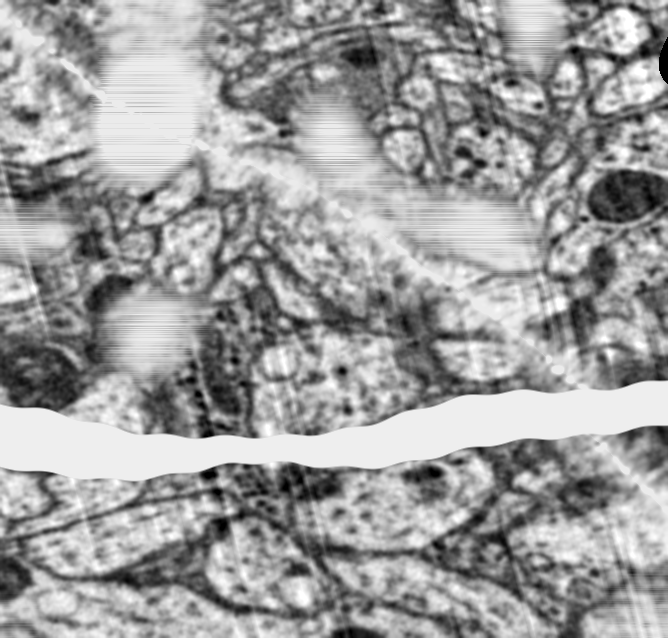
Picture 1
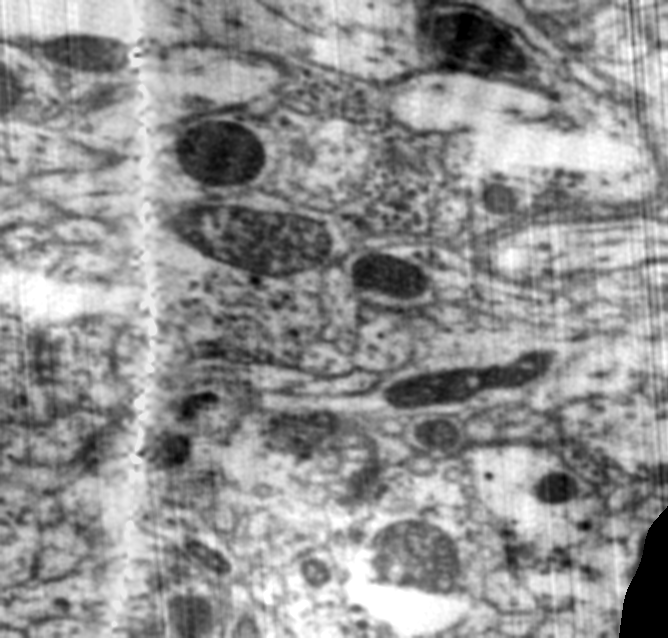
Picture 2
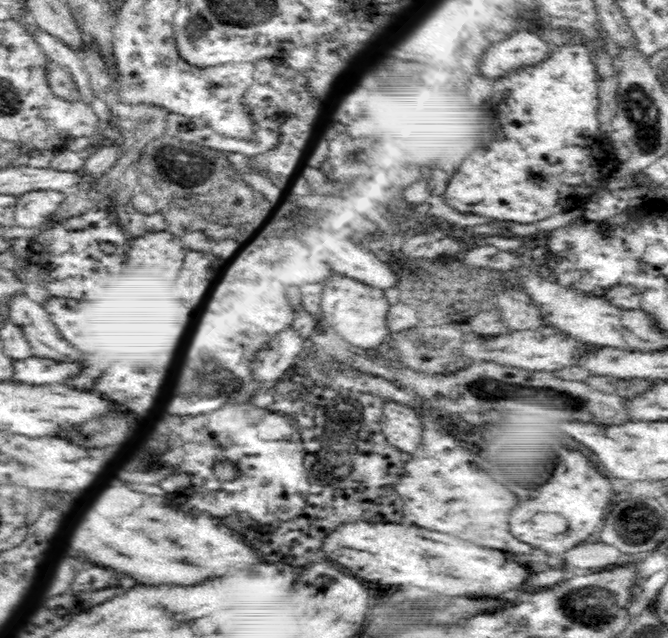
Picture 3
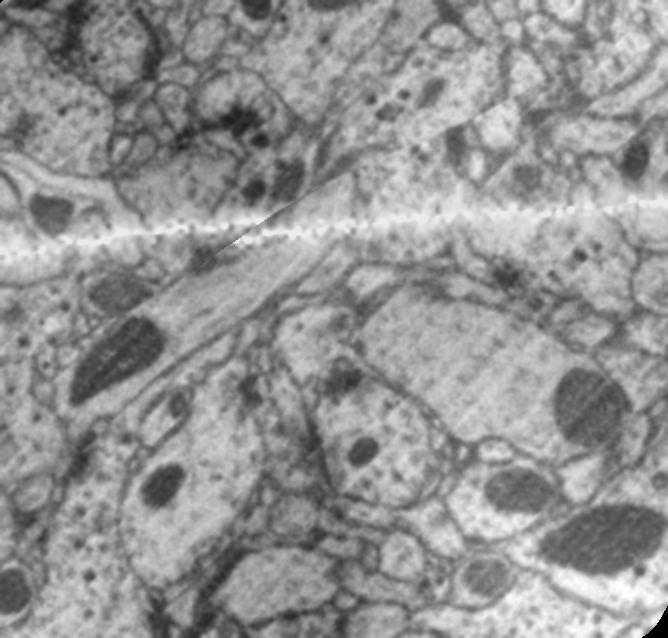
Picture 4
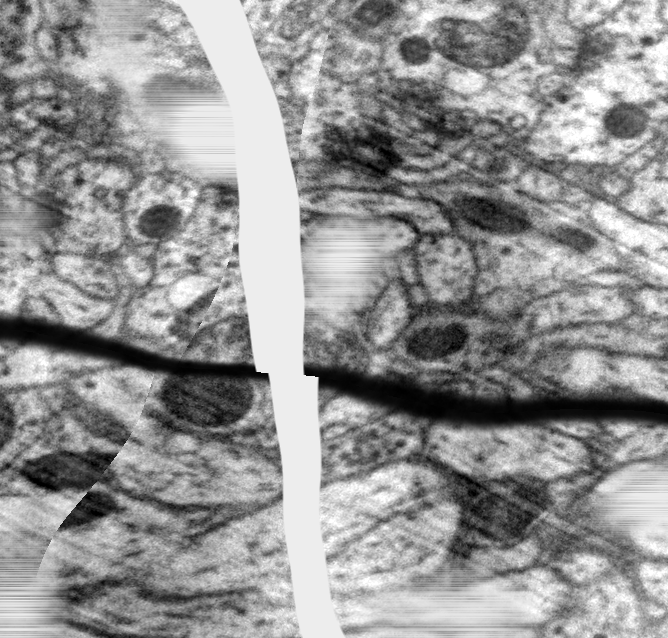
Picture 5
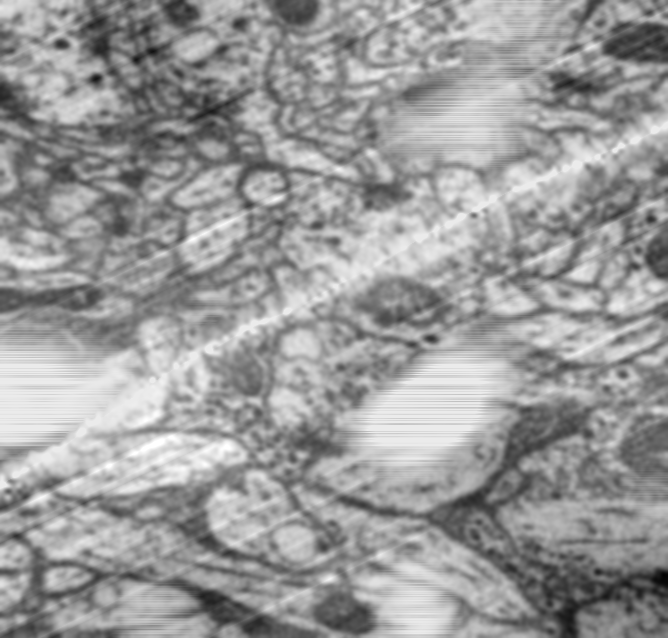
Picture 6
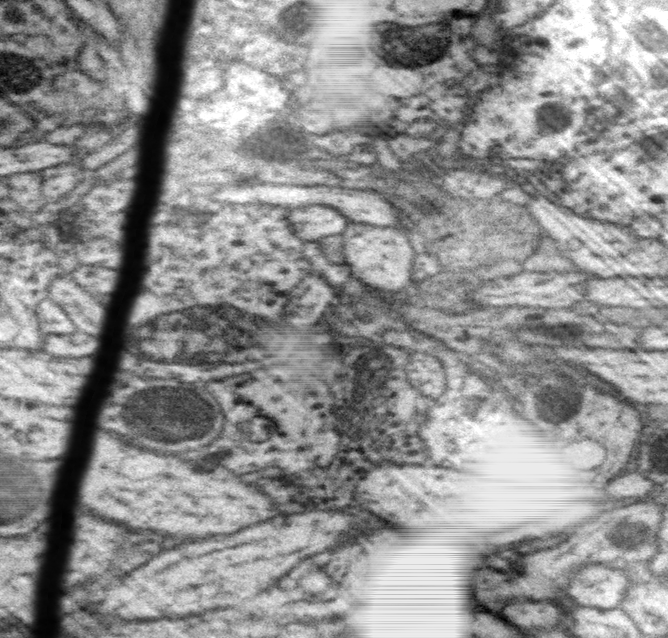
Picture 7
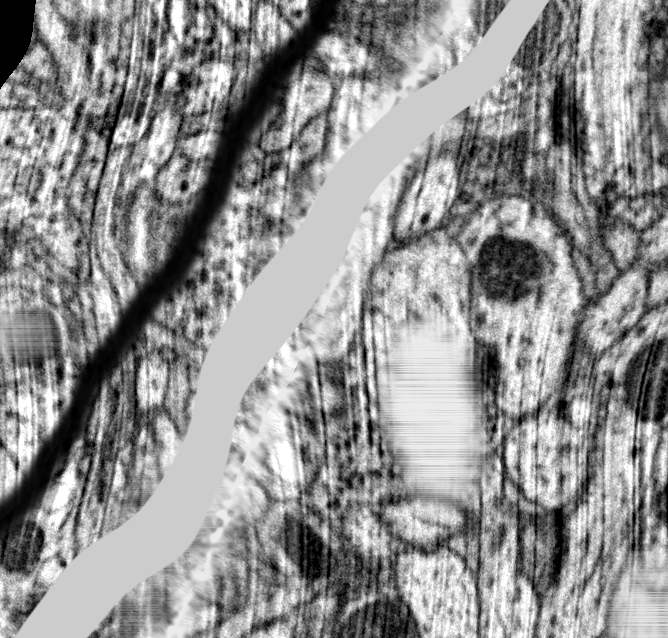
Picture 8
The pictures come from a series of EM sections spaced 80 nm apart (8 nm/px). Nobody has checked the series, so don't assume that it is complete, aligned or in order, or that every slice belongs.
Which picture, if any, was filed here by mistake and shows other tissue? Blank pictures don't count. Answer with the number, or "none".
4

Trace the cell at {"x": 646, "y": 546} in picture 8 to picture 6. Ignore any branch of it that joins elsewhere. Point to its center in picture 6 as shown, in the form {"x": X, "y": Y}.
{"x": 189, "y": 634}

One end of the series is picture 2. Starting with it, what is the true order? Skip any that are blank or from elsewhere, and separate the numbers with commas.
2, 5, 7, 3, 6, 1, 8

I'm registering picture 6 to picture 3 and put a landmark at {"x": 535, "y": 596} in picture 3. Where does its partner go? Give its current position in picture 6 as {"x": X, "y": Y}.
{"x": 41, "y": 483}

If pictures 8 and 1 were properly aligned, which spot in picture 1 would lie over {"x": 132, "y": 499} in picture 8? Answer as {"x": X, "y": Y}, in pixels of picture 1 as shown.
{"x": 105, "y": 194}

